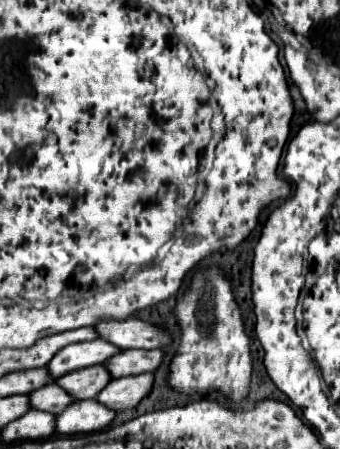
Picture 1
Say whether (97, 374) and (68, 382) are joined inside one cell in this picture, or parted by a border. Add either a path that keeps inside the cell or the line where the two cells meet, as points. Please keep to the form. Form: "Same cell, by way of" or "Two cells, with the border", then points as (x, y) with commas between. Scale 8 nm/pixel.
Same cell, by way of (83, 384)

